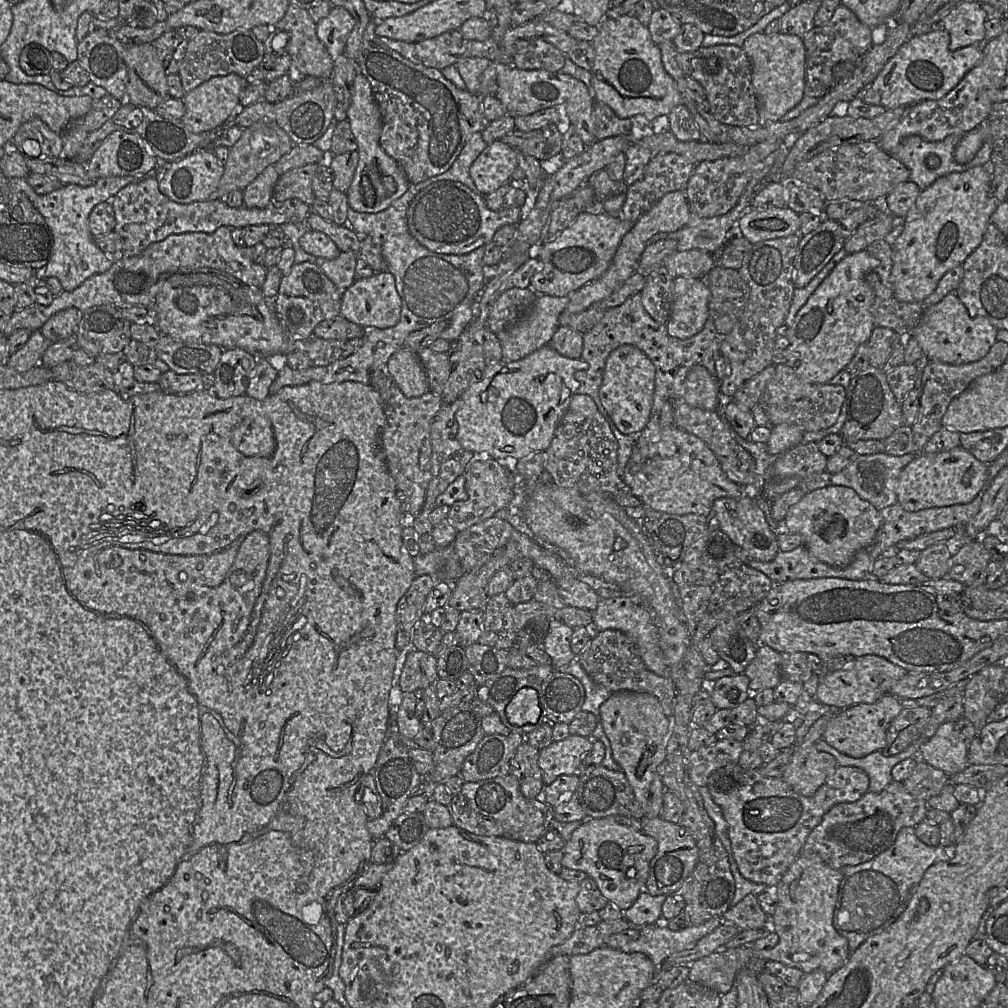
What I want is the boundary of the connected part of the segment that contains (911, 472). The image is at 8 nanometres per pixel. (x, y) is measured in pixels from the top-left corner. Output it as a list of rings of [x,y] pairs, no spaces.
[[[957,446],[939,453],[918,453],[902,470],[896,487],[897,503],[907,511],[967,504],[988,485],[989,465]]]

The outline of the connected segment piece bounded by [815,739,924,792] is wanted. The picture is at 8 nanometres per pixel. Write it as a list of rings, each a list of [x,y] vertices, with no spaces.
[[[819,739],[815,746],[819,751],[824,751],[835,757],[840,766],[853,766],[861,768],[869,776],[871,792],[881,792],[892,781],[892,768],[899,762],[912,757],[917,757],[920,744],[924,740],[916,740],[905,750],[893,756],[885,756],[881,751],[875,751],[861,758],[853,758],[839,752],[829,745],[824,739]]]

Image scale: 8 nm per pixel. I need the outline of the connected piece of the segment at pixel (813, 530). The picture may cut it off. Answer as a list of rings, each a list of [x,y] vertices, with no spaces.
[[[831,485],[807,492],[792,505],[781,523],[781,529],[800,534],[803,545],[818,560],[830,566],[845,567],[859,550],[873,542],[881,522],[879,511],[852,488]]]

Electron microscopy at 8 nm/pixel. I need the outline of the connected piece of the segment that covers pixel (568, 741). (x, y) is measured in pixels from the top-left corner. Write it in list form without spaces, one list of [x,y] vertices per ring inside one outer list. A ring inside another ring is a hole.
[[[570,734],[566,739],[553,741],[539,751],[539,767],[545,785],[551,784],[560,775],[578,774],[582,756],[591,750],[589,737]]]

